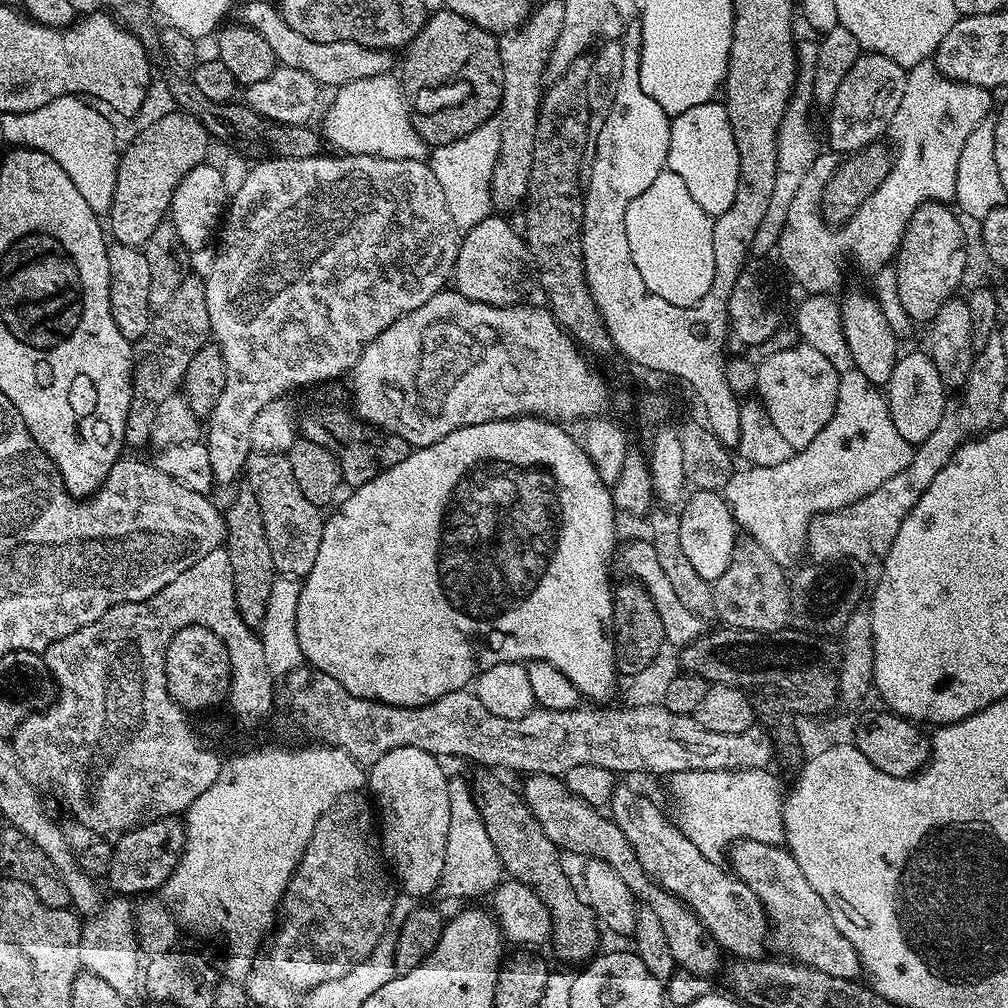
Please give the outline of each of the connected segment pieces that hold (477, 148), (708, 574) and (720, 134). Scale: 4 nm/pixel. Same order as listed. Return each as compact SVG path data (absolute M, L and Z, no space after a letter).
M495 119L488 120L478 130L470 130L466 138L458 138L458 142L437 144L427 157L430 170L434 170L434 178L438 186L442 186L442 194L446 194L446 206L450 206L450 218L454 218L457 229L467 230L478 225L486 217L493 215L494 205L490 194L490 178L494 174L494 162L498 162L500 153L500 125Z
M710 490L693 491L683 501L678 515L678 534L682 541L682 551L686 553L687 560L694 565L695 572L702 574L702 578L709 582L722 578L722 574L726 574L726 566L730 566L730 558L738 543L736 519L732 517L730 506L725 502L723 495Z
M716 100L675 115L670 122L670 150L667 161L670 168L678 172L736 172L740 168L740 148L734 141L729 114Z

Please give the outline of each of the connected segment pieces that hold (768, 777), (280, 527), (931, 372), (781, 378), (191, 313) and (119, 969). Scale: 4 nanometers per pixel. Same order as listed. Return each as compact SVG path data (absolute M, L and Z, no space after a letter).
M768 768L730 770L690 770L673 772L672 796L676 799L675 823L680 831L713 858L727 853L738 840L757 840L763 844L785 843L784 798L776 776Z
M253 451L246 465L246 476L247 472L246 484L254 498L258 498L266 542L270 542L270 558L274 558L277 573L293 578L308 576L314 558L318 558L318 545L322 543L325 517L320 516L321 509L302 494L302 486L298 486L298 478L294 478L294 469L285 453Z
M927 351L908 352L899 357L894 366L894 374L890 374L890 382L886 385L886 399L890 418L894 418L894 426L898 434L906 438L913 446L918 446L934 430L938 430L938 422L942 422L944 409L948 407L950 400L946 395L946 389L938 369L928 357Z
M796 342L793 348L780 348L758 364L755 395L775 429L796 450L810 446L810 442L818 438L826 422L830 422L838 402L840 372L832 365L827 354L827 351L819 347Z
M189 274L170 298L169 305L153 313L145 334L133 343L131 406L124 431L124 442L129 449L140 448L151 441L158 404L177 395L183 387L191 359L210 337L209 306L206 305L204 280Z
M112 898L103 905L95 916L89 916L83 921L80 930L80 963L85 969L98 978L102 978L118 994L132 998L138 992L138 985L142 980L141 949L136 939L136 925L134 923L134 908L127 899Z

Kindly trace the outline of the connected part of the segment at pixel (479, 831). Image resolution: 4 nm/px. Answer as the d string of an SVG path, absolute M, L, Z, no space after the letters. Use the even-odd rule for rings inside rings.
M449 779L448 789L453 802L458 802L458 811L450 822L450 834L448 835L450 847L444 863L444 877L440 879L439 891L445 892L448 896L480 896L484 891L487 893L489 890L495 889L496 885L500 883L502 879L500 859L494 850L494 842L490 842L490 834L486 832L486 826L480 817L480 811L476 805L476 798L472 795L469 781L467 779Z

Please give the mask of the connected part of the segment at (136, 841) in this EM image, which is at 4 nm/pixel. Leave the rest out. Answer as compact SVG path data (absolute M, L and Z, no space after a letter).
M179 815L158 816L154 820L141 822L115 837L106 883L116 891L113 893L124 898L133 898L139 892L155 893L152 891L163 889L170 874L180 865L185 846L186 830Z

